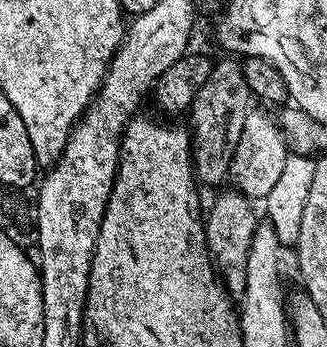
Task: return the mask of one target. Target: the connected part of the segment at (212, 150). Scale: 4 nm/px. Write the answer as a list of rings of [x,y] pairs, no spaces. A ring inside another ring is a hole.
[[[230,58],[220,63],[218,60],[212,66],[209,81],[205,81],[201,93],[197,93],[189,112],[195,173],[200,184],[208,183],[214,189],[222,188],[228,182],[233,149],[237,149],[237,141],[241,141],[241,129],[245,129],[245,117],[253,103],[242,62],[238,58]]]

